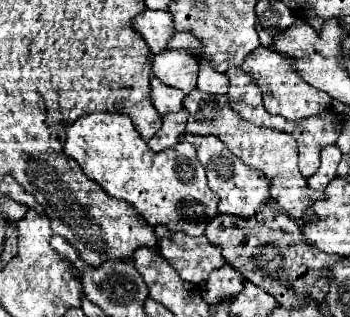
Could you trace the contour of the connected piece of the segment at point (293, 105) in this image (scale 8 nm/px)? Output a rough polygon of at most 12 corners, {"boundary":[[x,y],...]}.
{"boundary":[[258,46],[246,70],[262,88],[264,108],[286,120],[332,106],[302,82],[294,58]]}

